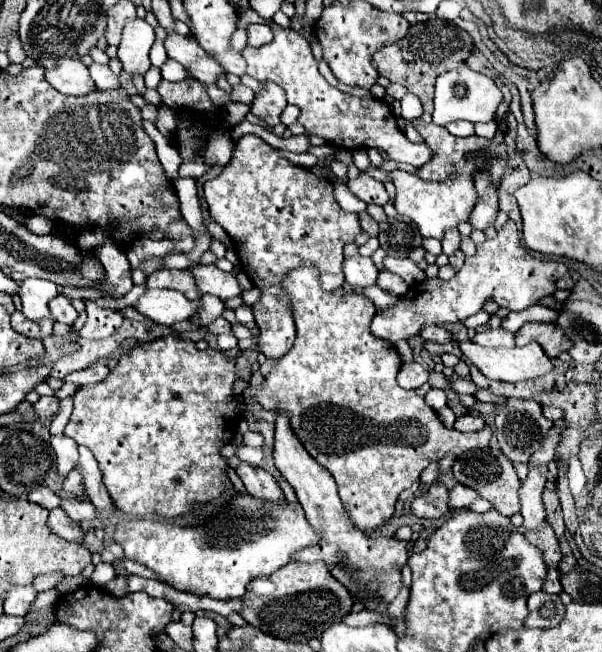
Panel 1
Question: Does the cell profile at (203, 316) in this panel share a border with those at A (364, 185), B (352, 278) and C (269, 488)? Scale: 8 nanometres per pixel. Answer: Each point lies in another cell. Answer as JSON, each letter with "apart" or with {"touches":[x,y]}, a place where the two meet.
{"A":"apart","B":"apart","C":"apart"}

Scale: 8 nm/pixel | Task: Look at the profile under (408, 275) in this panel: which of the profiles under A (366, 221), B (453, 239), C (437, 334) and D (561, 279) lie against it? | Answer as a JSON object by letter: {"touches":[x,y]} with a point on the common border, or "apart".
{"A":"apart","B":"apart","C":"apart","D":{"touches":[418,282]}}

